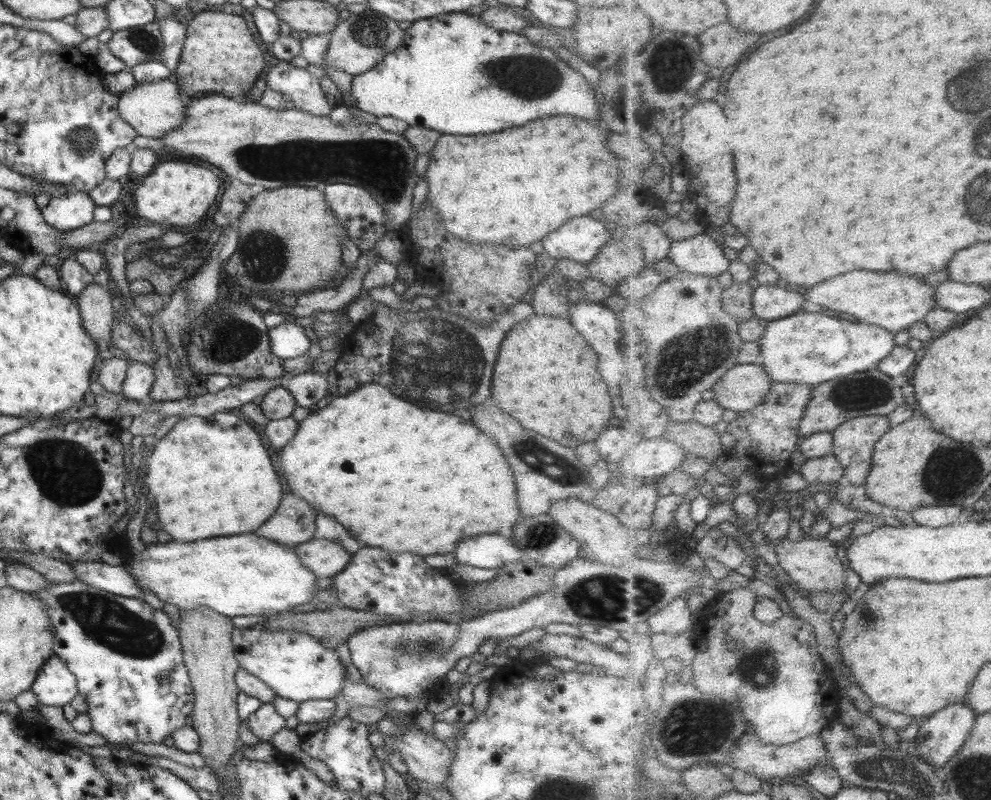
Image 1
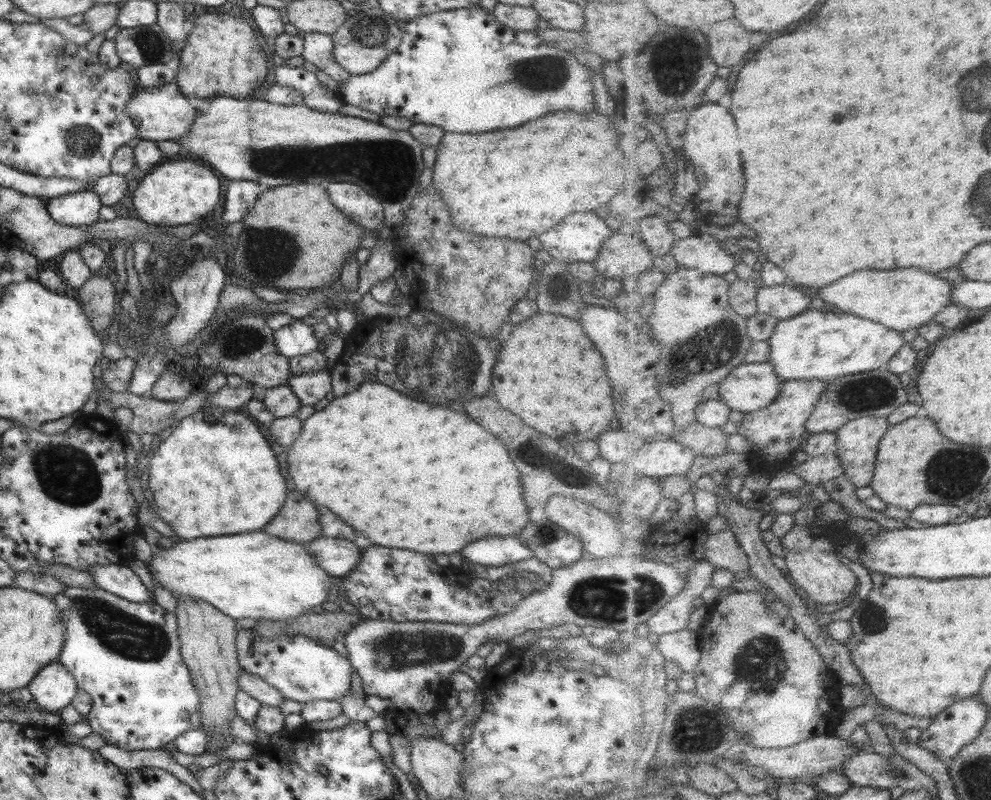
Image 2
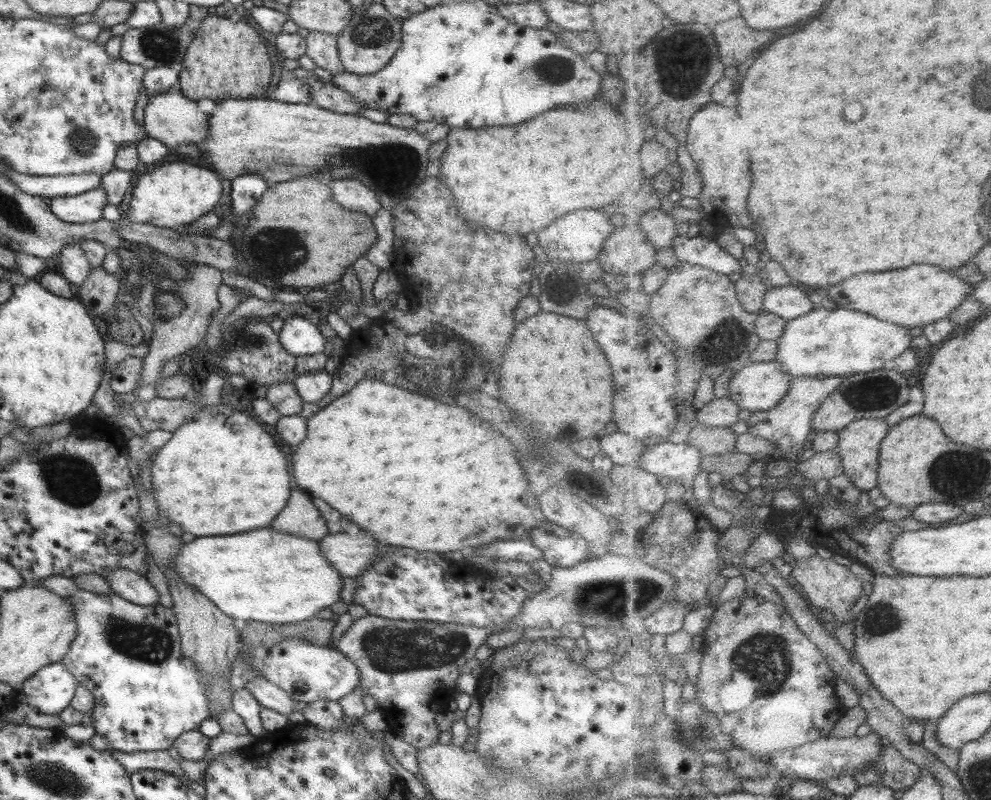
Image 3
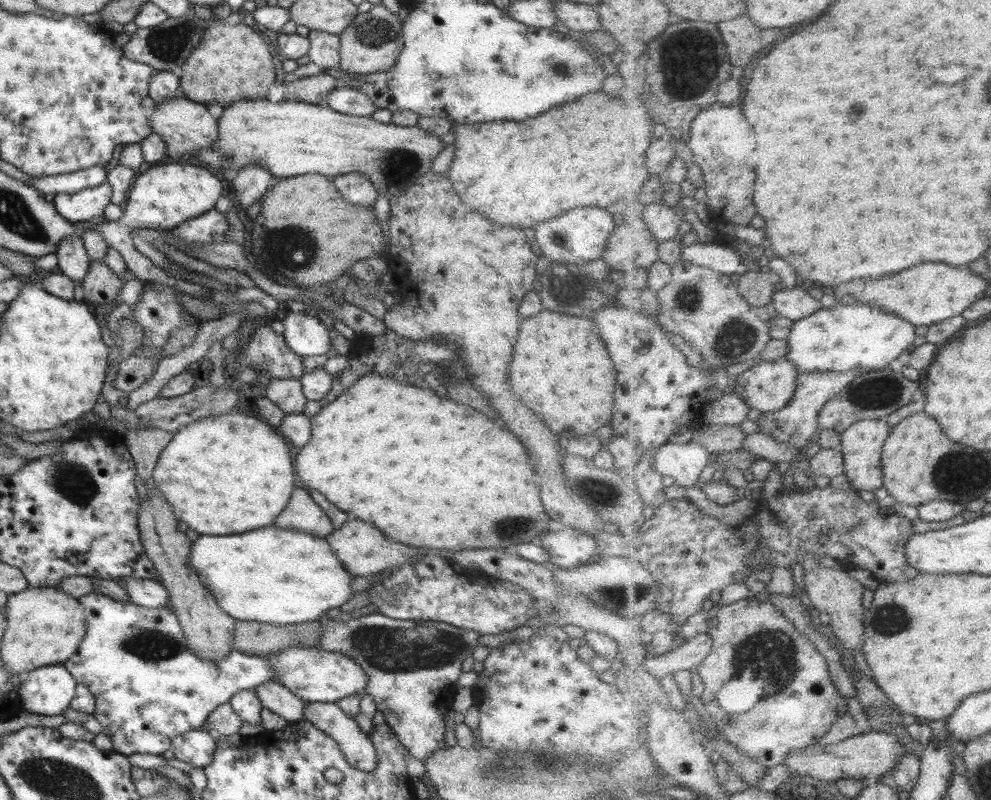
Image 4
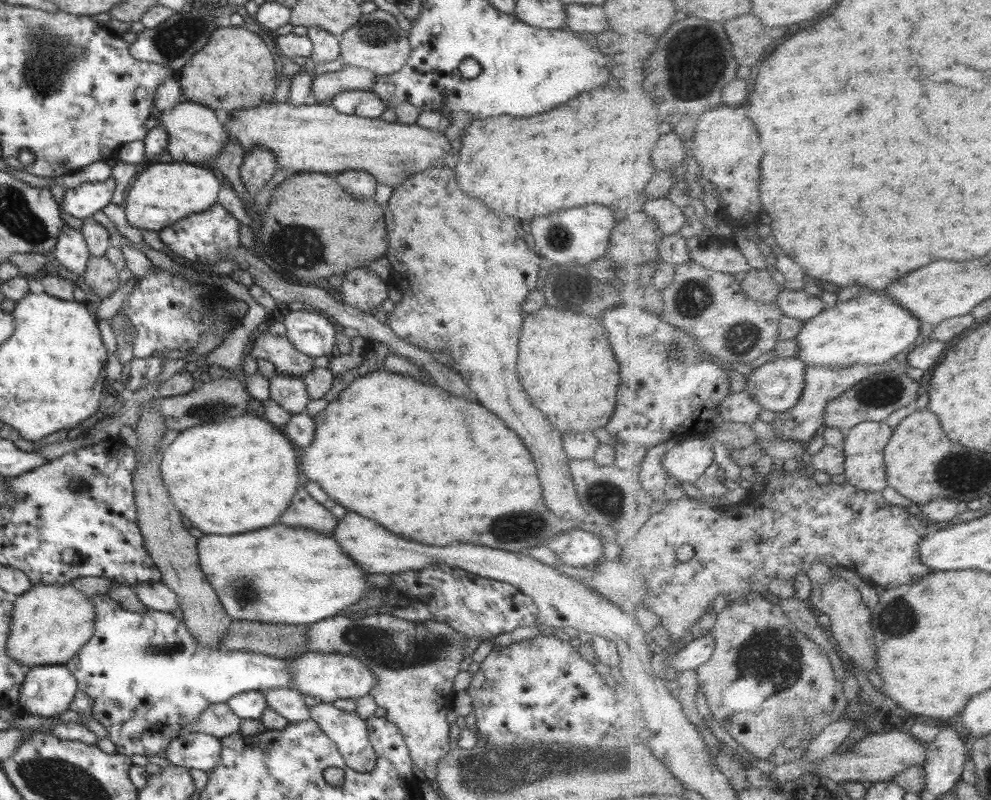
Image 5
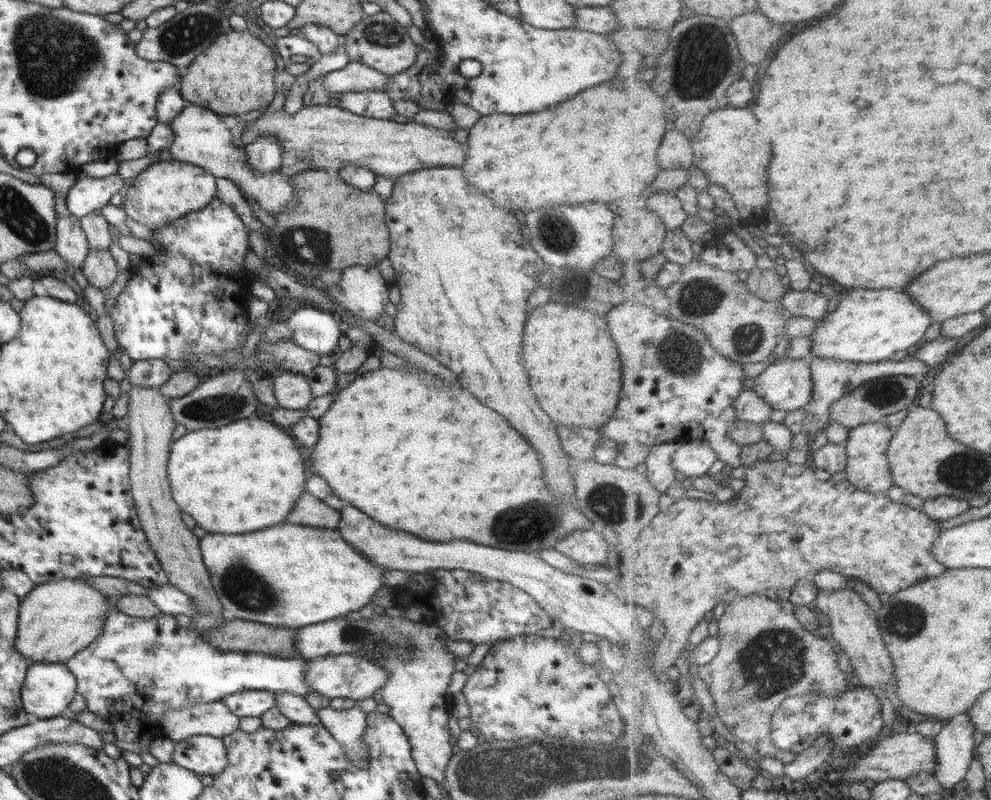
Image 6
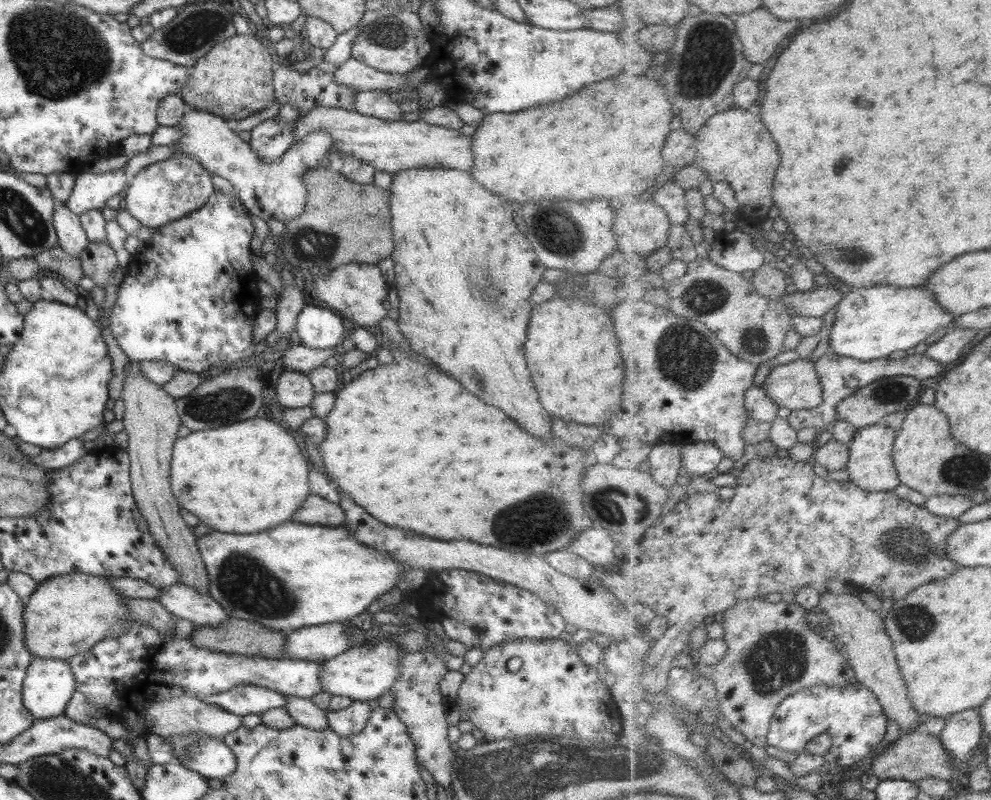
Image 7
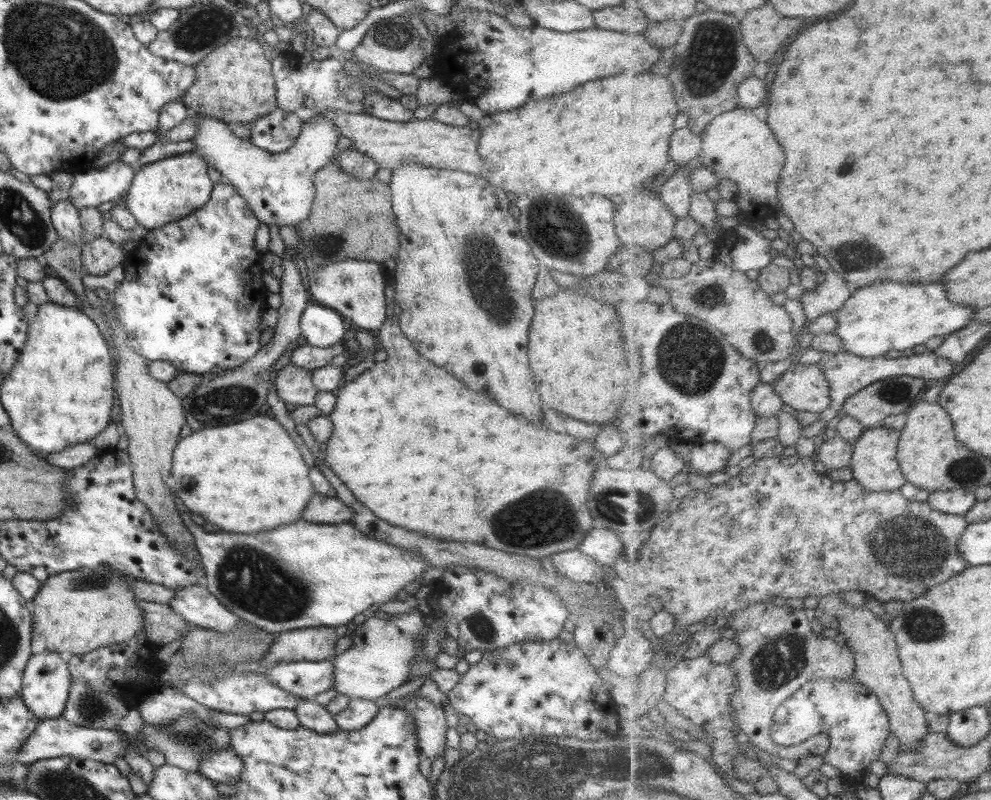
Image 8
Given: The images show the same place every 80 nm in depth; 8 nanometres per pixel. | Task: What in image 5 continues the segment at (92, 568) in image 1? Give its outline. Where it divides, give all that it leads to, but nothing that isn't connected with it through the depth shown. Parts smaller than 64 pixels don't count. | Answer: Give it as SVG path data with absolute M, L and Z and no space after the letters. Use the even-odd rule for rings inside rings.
M160 581L151 584L149 582L147 584L135 584L131 588L145 609L171 613L179 608L175 594Z

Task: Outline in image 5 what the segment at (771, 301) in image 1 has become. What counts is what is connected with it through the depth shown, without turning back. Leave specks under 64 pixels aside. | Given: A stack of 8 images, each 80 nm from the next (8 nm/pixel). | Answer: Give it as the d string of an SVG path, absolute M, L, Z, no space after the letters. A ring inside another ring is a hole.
M783 289L778 296L777 303L787 317L803 321L814 319L827 308L821 297L817 298L817 296L809 295L803 289L798 291Z

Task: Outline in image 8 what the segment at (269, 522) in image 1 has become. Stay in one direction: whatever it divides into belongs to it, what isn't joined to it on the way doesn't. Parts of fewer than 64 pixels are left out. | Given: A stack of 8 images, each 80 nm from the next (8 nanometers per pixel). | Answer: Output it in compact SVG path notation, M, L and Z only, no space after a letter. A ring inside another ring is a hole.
M313 494L309 498L309 510L305 506L301 512L301 520L313 522L313 524L339 524L349 522L351 515L352 510L335 496Z

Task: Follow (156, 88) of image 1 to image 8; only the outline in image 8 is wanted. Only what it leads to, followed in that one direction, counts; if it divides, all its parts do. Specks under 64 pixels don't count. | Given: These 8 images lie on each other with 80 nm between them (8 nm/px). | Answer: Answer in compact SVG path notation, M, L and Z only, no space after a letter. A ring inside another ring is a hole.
M189 114L196 122L195 136L189 140L206 162L219 172L225 183L231 185L243 198L249 211L259 222L266 225L289 226L309 216L313 204L313 173L332 164L337 140L341 137L330 120L316 118L302 125L295 143L279 154L265 152L247 139L236 138L222 120Z

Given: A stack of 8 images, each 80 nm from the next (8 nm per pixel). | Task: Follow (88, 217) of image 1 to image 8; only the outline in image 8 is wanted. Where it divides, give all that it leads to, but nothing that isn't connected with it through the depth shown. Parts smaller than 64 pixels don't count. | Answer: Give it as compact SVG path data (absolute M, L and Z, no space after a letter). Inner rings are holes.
M117 159L102 169L90 167L88 170L76 172L72 175L72 183L68 190L69 203L79 211L81 208L96 208L99 204L118 201L120 194L129 188L134 171L131 166L121 164Z

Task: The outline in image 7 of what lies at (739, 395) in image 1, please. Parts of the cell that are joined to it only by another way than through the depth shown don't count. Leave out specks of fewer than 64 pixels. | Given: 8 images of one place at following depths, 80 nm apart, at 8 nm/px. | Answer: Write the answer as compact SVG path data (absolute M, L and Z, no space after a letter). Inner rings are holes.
M810 359L777 365L761 386L780 407L791 411L807 412L823 404L825 388Z

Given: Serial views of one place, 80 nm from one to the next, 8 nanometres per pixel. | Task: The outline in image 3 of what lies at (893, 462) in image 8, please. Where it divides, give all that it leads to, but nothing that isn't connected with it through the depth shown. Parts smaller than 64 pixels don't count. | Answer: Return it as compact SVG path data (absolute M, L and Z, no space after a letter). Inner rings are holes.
M868 418L848 424L843 430L838 431L839 444L835 448L841 455L844 464L844 474L850 478L855 487L868 491L879 484L880 446L888 435L891 427L885 419Z

